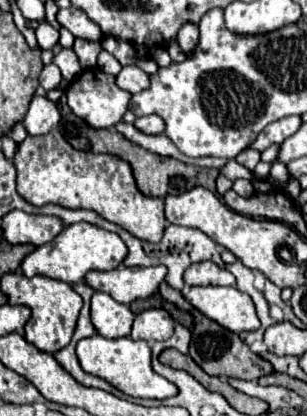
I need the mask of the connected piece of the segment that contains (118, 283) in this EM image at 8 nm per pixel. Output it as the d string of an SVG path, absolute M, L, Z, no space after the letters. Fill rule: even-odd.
M118 265L112 271L90 271L84 281L94 289L108 293L118 303L132 303L136 299L146 299L158 291L166 277L166 267L126 267Z

